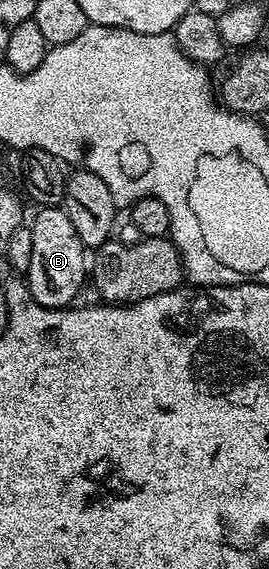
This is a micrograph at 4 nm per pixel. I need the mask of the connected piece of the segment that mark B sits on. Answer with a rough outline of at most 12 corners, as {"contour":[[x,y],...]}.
{"contour":[[62,206],[29,223],[27,291],[69,307],[89,279],[89,255]]}

